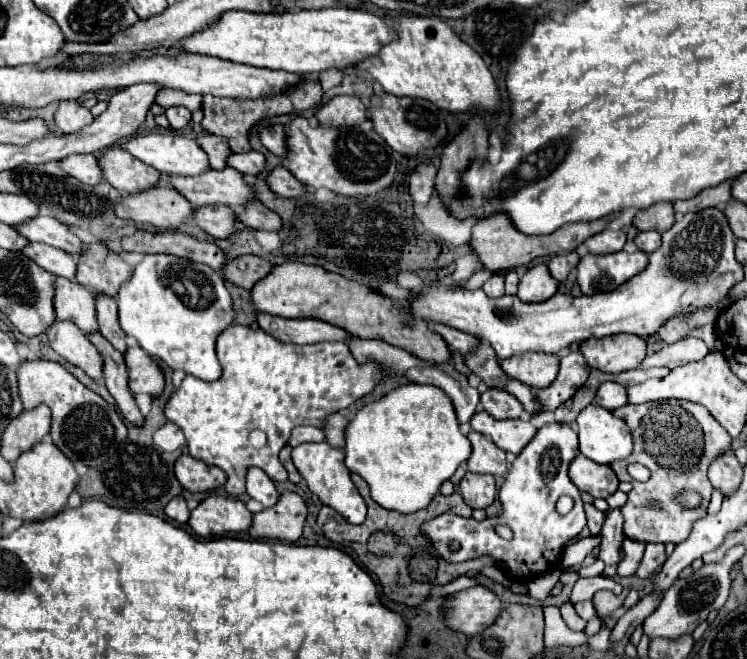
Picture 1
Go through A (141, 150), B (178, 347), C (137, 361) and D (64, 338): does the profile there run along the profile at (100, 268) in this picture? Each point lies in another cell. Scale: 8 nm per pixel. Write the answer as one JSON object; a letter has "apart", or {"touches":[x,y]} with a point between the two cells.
{"A":"apart","B":{"touches":[126,282]},"C":"apart","D":"apart"}

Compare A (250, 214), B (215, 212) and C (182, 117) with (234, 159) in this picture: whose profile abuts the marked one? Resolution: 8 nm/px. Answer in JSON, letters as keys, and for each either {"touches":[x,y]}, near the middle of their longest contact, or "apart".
{"A":"apart","B":"apart","C":"apart"}

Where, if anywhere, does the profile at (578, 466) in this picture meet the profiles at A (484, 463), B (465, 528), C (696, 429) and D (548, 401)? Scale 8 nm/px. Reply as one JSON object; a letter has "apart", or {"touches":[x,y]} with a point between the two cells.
{"A":"apart","B":{"touches":[570,477]},"C":{"touches":[614,473]},"D":"apart"}

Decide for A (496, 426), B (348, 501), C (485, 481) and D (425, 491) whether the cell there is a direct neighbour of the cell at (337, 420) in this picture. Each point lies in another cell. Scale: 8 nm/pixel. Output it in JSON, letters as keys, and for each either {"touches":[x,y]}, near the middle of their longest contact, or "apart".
{"A":"apart","B":{"touches":[334,446]},"C":"apart","D":{"touches":[345,433]}}

